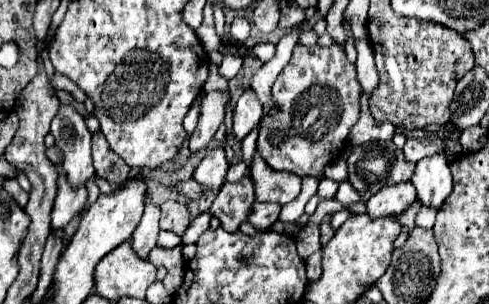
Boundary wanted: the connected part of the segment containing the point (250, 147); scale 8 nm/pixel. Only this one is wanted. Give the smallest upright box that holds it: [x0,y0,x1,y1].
[241,126,259,168]

